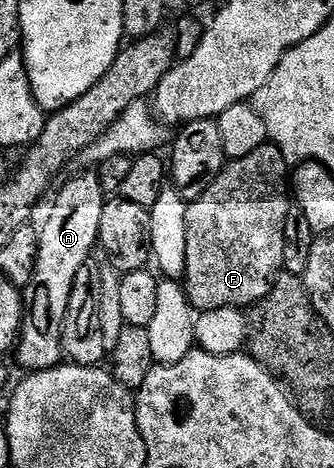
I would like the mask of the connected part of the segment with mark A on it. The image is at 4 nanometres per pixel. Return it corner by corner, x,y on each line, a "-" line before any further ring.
98,174
79,175
71,179
59,191
55,199
55,208
47,215
43,227
38,228
39,252
37,253
37,269
33,273
33,281
22,292
23,296
23,327
19,331
17,352
19,363
24,367
24,372
48,371
50,367
58,367
65,359
65,331
63,326
68,326
69,312
72,310
71,294
75,291
75,282
87,263
87,258
97,251
99,230
101,229
101,213
105,202
105,192

